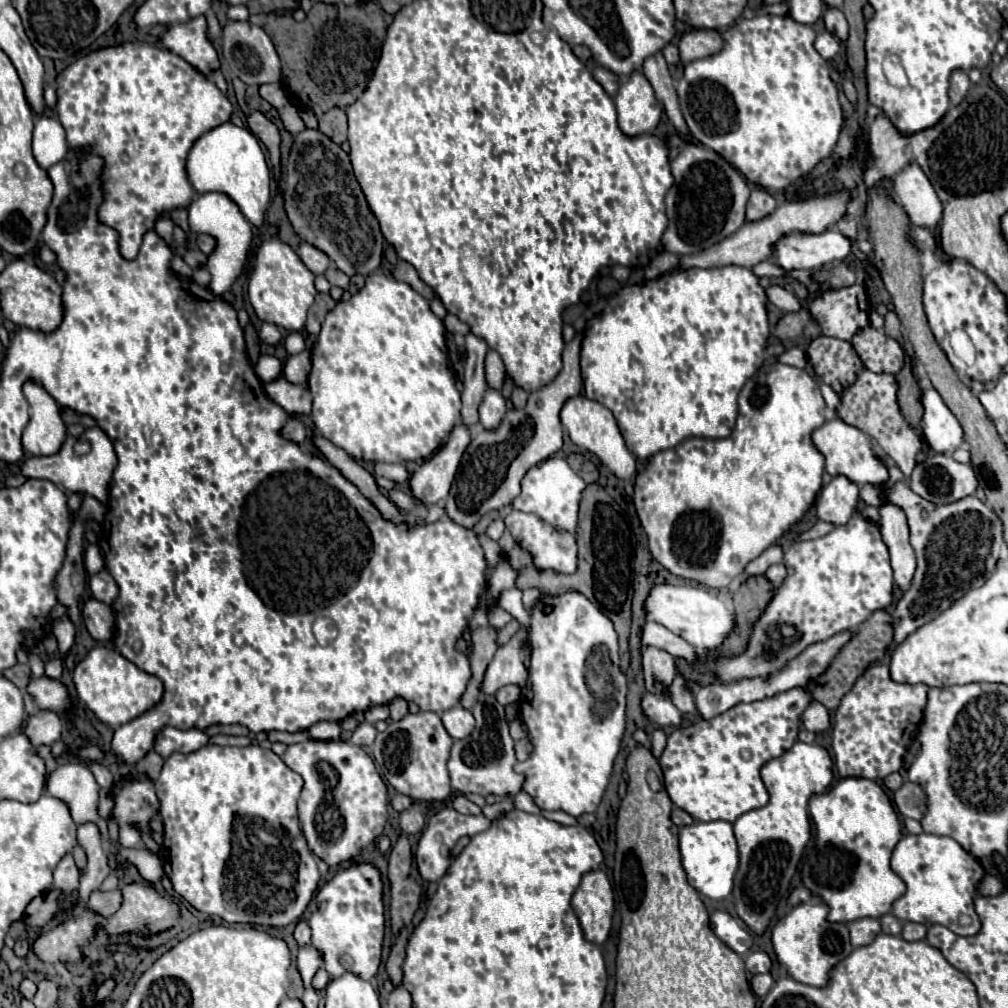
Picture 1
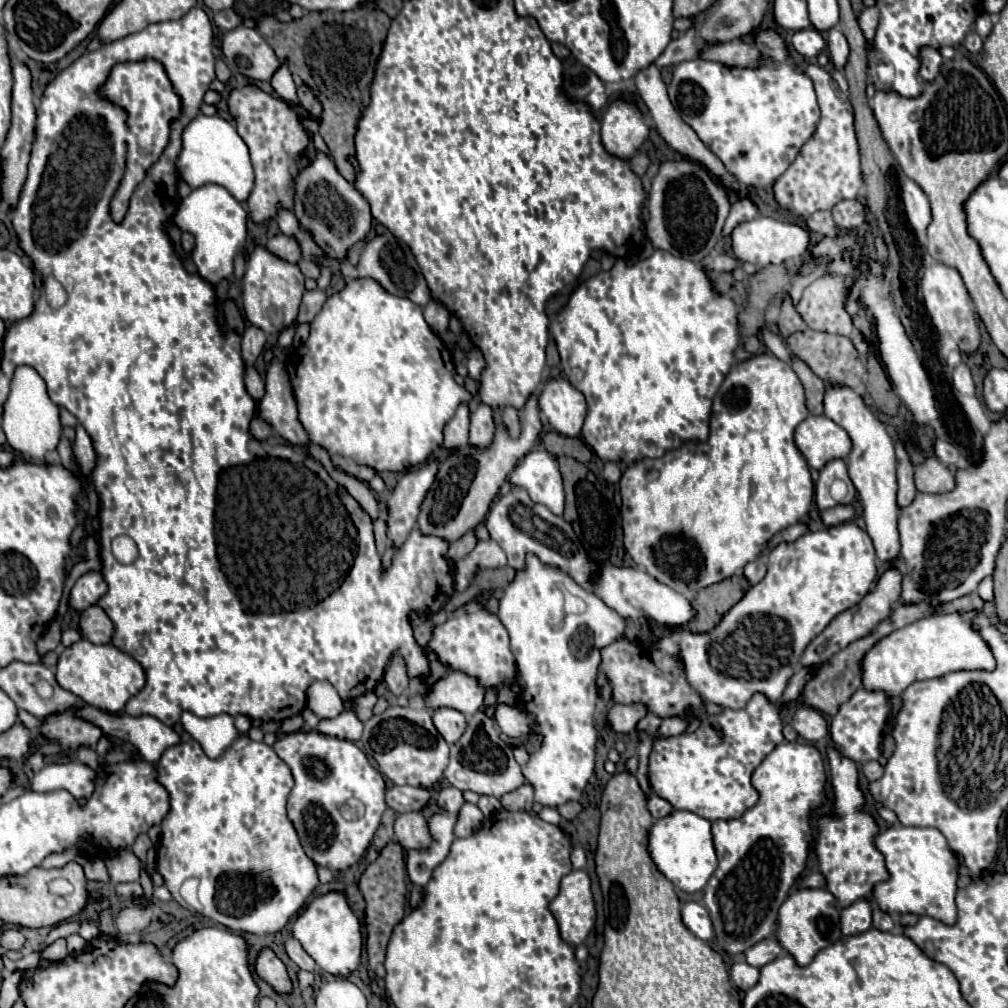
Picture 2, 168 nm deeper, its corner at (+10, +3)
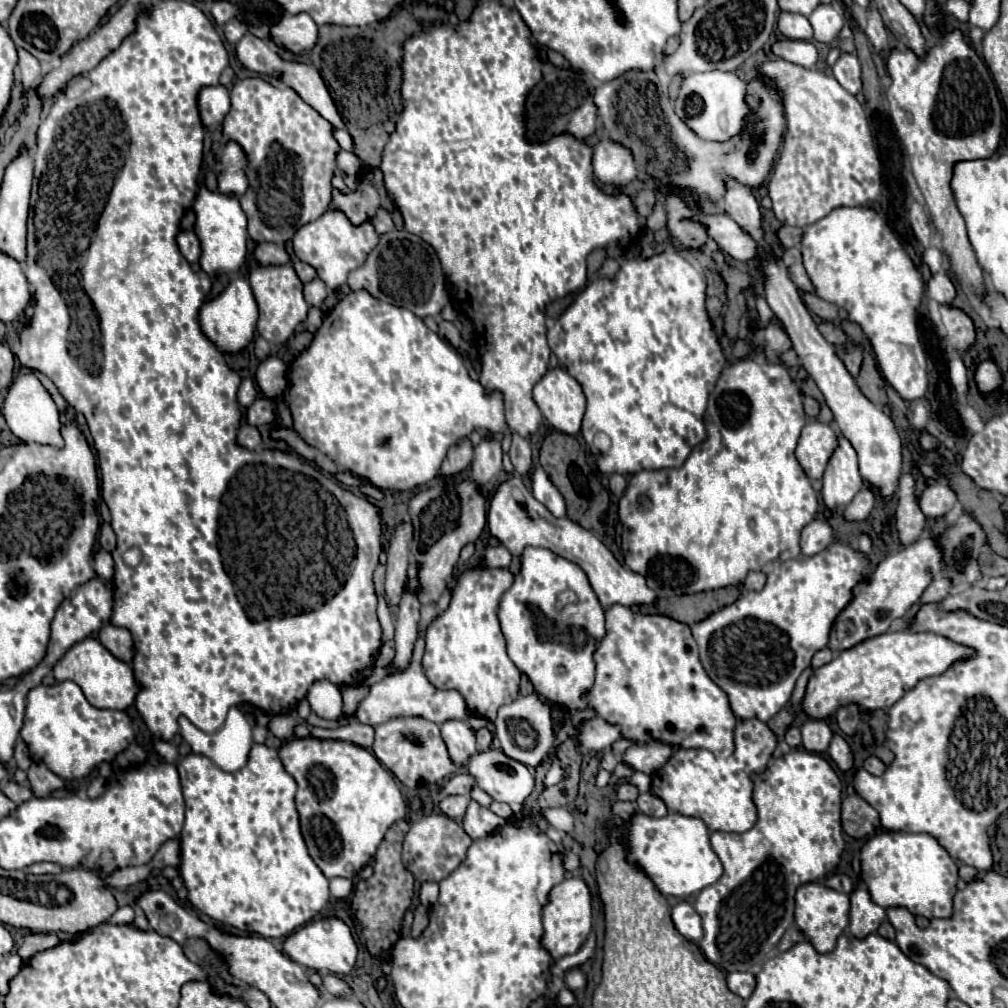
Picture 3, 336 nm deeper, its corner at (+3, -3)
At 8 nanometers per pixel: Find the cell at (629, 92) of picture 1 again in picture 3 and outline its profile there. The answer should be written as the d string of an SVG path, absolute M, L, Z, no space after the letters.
M601 140L593 148L593 170L599 182L613 186L629 184L637 176L633 152L615 140Z

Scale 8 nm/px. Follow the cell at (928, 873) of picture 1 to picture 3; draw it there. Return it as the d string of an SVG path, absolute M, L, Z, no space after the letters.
M885 832L871 838L861 850L863 882L871 898L883 908L907 908L913 916L951 918L959 870L955 860L931 834Z

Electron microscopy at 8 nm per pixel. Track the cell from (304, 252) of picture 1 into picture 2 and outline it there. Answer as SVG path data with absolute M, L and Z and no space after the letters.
M276 234L272 238L268 238L266 242L266 248L268 252L272 252L274 256L286 260L286 262L298 262L302 258L302 252L300 252L300 244L290 238L290 236L284 236L284 234Z

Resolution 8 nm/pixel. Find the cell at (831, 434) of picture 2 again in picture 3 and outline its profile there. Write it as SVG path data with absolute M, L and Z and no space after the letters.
M809 422L801 430L801 438L795 450L799 464L803 466L809 478L823 478L825 466L833 452L837 450L837 432L821 422Z

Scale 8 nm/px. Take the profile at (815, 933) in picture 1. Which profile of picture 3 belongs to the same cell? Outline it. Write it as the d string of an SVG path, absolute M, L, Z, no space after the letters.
M805 884L797 890L795 896L795 924L801 934L815 946L819 954L827 954L835 948L837 938L847 930L849 926L849 894L831 890L823 884Z

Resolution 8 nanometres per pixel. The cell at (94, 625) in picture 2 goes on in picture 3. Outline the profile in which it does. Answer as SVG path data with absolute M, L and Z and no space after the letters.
M105 624L99 632L99 642L103 646L107 646L107 650L111 650L111 654L115 654L115 658L123 660L123 662L131 662L133 658L133 640L131 634L119 626L113 624Z

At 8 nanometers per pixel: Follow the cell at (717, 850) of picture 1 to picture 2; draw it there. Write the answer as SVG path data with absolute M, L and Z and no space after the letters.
M674 810L666 818L654 820L648 830L648 852L658 872L662 872L676 888L684 892L702 890L718 866L710 822L688 810Z

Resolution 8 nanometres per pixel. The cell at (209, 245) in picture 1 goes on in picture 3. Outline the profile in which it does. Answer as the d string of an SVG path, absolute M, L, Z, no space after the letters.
M181 232L177 236L177 244L179 244L179 250L187 258L189 264L195 264L199 260L201 246L199 246L199 238L195 238L195 232Z

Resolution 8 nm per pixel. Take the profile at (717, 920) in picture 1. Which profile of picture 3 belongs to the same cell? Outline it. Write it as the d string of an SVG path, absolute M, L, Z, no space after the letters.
M687 902L677 904L671 912L671 918L673 918L677 930L685 938L689 938L693 942L699 942L703 938L705 932L703 932L703 926L701 926L701 916L695 912L695 908L691 904L687 904Z

